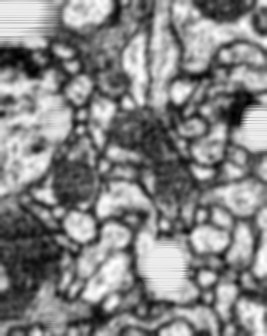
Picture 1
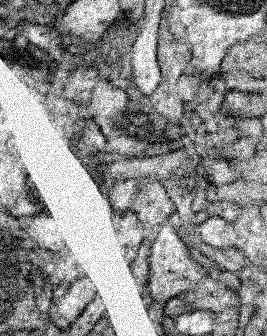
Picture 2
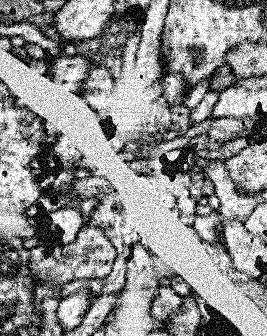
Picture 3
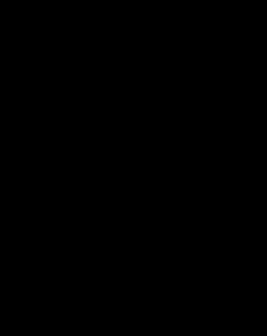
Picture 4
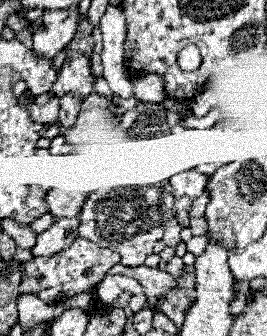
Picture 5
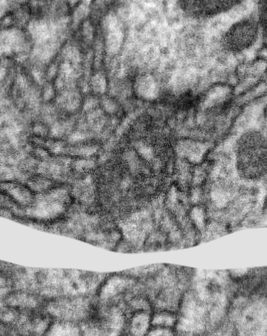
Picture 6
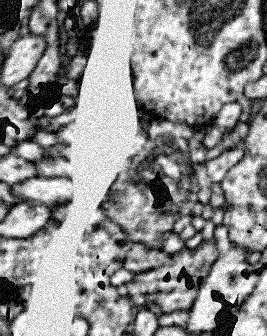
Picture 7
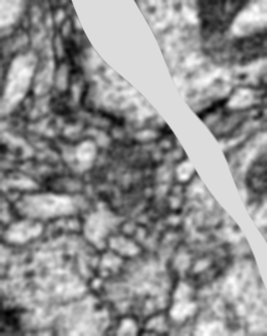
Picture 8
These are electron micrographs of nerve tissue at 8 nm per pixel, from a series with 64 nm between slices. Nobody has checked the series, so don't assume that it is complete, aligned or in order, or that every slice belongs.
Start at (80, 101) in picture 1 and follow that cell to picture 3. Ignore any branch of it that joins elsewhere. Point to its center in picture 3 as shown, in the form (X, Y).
(69, 72)

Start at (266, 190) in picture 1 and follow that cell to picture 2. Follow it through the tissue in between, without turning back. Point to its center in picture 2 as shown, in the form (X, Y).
(249, 194)

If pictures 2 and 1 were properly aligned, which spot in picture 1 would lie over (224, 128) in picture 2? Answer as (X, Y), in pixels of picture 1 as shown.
(215, 132)

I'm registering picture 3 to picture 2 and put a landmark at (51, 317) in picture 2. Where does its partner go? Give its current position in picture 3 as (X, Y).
(58, 318)

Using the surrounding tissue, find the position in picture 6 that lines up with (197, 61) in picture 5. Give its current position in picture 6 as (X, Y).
(198, 54)

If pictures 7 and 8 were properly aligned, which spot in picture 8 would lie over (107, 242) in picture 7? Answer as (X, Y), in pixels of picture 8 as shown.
(80, 252)

